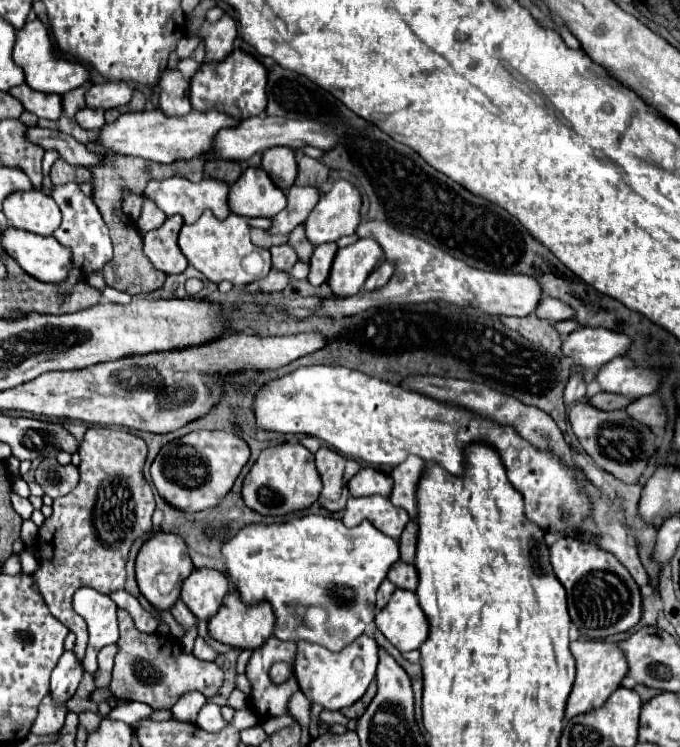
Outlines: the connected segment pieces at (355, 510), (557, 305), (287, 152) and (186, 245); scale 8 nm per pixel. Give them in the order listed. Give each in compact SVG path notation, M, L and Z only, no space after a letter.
M371 495L371 497L349 497L343 523L347 527L355 527L361 521L371 521L381 533L399 541L405 523L409 521L409 513L401 507L391 505L387 497Z
M543 297L543 299L539 301L537 309L535 309L535 315L543 317L545 321L555 323L555 321L563 321L563 319L573 317L573 311L571 311L569 305L561 303L561 301L553 299L553 297Z
M275 147L275 149L267 149L263 153L263 169L267 171L267 175L271 177L271 181L287 191L297 175L297 163L295 163L295 153L287 147Z
M205 211L195 223L183 225L179 233L179 247L187 257L189 265L201 271L209 281L231 281L233 285L247 285L257 279L263 279L271 271L269 251L255 247L249 239L249 231L253 227L269 229L269 225L271 219L251 219L235 213L231 213L223 221L215 221L215 215L211 211Z

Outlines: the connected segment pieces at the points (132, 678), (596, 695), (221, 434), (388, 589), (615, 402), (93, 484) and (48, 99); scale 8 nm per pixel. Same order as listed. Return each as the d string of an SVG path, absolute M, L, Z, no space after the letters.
M123 609L117 611L117 617L121 637L117 641L119 653L115 655L113 679L109 685L115 697L143 701L155 709L171 709L177 703L177 699L187 691L201 691L207 699L217 695L223 683L223 671L215 663L201 661L195 655L183 653L173 635L139 633L133 625L133 619Z
M573 641L571 653L577 661L577 677L573 683L573 689L567 699L565 707L565 719L573 719L575 715L599 709L609 695L621 685L621 679L627 673L627 659L625 653L615 643L605 641Z
M193 431L159 451L151 465L151 479L157 493L169 505L193 513L219 505L247 461L249 445L241 437L227 431Z
M385 579L385 581L381 583L381 587L379 587L379 591L377 591L377 609L381 609L381 607L391 599L391 595L393 595L395 589L397 589L397 587L395 587L389 579Z
M597 393L593 397L589 397L589 405L601 409L601 411L615 411L615 409L623 409L627 403L631 403L633 399L621 397L621 395L611 395L611 393Z
M89 427L81 441L79 457L81 457L79 485L67 497L59 497L53 501L53 515L45 519L43 525L39 527L39 535L37 535L39 569L31 577L39 593L43 595L51 615L57 617L65 627L69 627L69 631L77 635L77 643L73 651L77 659L83 659L83 653L87 649L87 625L81 617L77 617L71 605L71 597L79 587L93 587L99 593L107 593L107 595L125 589L127 555L133 541L153 529L151 515L155 511L155 499L151 485L143 477L147 445L141 437L129 431L115 431L109 427Z
M25 83L23 85L17 85L15 89L9 89L9 93L15 99L19 99L29 113L35 113L37 117L59 119L63 115L61 95L55 95L55 93L39 93L39 91L33 91Z

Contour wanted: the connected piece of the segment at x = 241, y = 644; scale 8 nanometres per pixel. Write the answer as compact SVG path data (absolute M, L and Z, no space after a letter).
M229 591L227 593L227 597L223 601L223 607L209 621L211 621L209 623L211 625L211 631L209 633L211 633L213 639L217 639L219 643L225 643L229 647L249 649L249 651L259 649L267 641L267 637L273 635L273 627L275 627L275 615L271 611L271 605L267 605L267 603L245 605L235 591Z

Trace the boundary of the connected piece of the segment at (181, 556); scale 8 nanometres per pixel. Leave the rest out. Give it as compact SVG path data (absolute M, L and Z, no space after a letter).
M159 531L155 537L151 537L141 547L141 551L137 555L135 573L137 573L139 589L141 589L143 597L153 607L157 607L161 611L169 611L171 605L179 599L181 585L191 575L191 571L193 571L193 563L191 563L191 557L187 553L187 545L185 545L185 541L181 541L181 537L177 537L173 533Z

